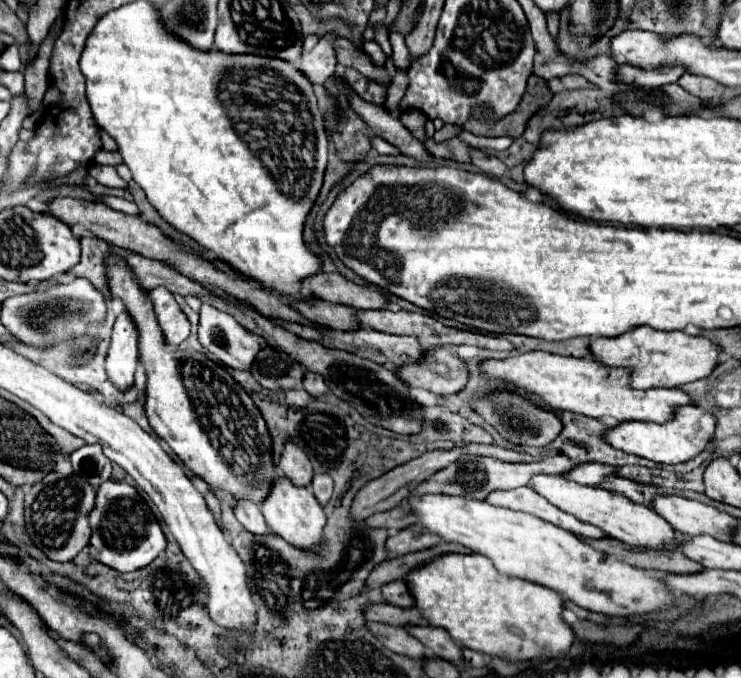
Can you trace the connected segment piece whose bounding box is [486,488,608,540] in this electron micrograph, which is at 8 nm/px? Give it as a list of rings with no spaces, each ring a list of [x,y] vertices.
[[[514,488],[514,490],[496,490],[488,496],[490,504],[494,506],[504,506],[510,510],[518,510],[518,512],[526,512],[532,516],[538,516],[544,522],[550,522],[554,526],[560,526],[580,538],[586,540],[602,540],[608,534],[592,524],[586,524],[578,518],[574,518],[572,514],[562,512],[560,508],[552,506],[546,498],[542,498],[538,492],[534,492],[532,488]]]

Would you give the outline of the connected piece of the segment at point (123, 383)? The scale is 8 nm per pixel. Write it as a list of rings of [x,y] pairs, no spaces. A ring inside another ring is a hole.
[[[122,312],[116,318],[112,330],[112,344],[106,356],[106,374],[120,392],[126,392],[134,386],[136,362],[138,362],[138,332],[128,314]]]

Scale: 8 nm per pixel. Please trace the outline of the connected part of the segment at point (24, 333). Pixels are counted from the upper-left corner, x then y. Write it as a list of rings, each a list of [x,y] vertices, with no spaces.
[[[76,278],[70,284],[54,284],[44,290],[8,298],[2,306],[2,324],[16,338],[36,348],[50,348],[56,342],[80,338],[86,334],[88,324],[102,322],[104,316],[106,316],[104,296],[98,290],[94,290],[94,286],[84,278]]]

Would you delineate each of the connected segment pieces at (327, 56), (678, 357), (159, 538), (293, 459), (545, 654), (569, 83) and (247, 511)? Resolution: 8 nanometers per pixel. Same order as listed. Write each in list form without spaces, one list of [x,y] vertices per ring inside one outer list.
[[[324,36],[310,52],[302,54],[302,58],[294,64],[294,68],[302,70],[302,74],[306,74],[306,78],[310,78],[314,86],[322,86],[324,82],[328,82],[336,70],[332,42],[334,36]]]
[[[650,326],[634,328],[616,338],[596,338],[592,340],[592,356],[600,364],[630,368],[632,386],[646,390],[650,386],[678,388],[694,380],[708,378],[710,372],[720,364],[722,348],[704,336],[688,336],[684,332],[662,332]]]
[[[104,482],[96,494],[96,506],[90,512],[92,538],[88,544],[90,556],[104,566],[118,572],[134,572],[148,566],[162,550],[166,550],[166,536],[154,518],[152,510],[134,486],[126,482]]]
[[[286,442],[284,454],[280,458],[280,468],[286,478],[290,478],[296,486],[310,486],[314,472],[308,456],[296,448],[292,442]]]
[[[444,554],[434,562],[410,572],[406,580],[416,600],[416,608],[422,612],[422,616],[432,626],[446,628],[452,640],[456,640],[464,648],[504,658],[508,662],[526,662],[526,660],[548,662],[566,658],[570,652],[574,632],[562,618],[564,598],[554,590],[538,586],[534,582],[502,576],[494,568],[494,564],[482,554]]]
[[[566,74],[566,76],[560,76],[560,78],[550,80],[548,82],[548,88],[550,88],[552,94],[556,94],[560,90],[572,90],[572,88],[594,88],[594,84],[590,84],[580,74]]]
[[[238,502],[238,504],[234,506],[234,514],[236,514],[236,518],[240,520],[240,524],[242,524],[248,532],[258,534],[258,536],[272,534],[270,528],[266,526],[264,516],[262,516],[262,512],[258,510],[256,504],[252,504],[252,502]]]

